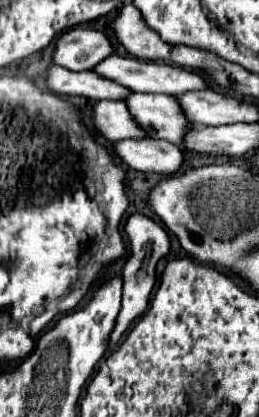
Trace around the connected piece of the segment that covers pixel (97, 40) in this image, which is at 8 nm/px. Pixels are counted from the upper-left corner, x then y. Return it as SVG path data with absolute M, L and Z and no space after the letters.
M75 28L59 38L53 62L67 70L93 70L111 54L115 54L115 46L105 32Z

